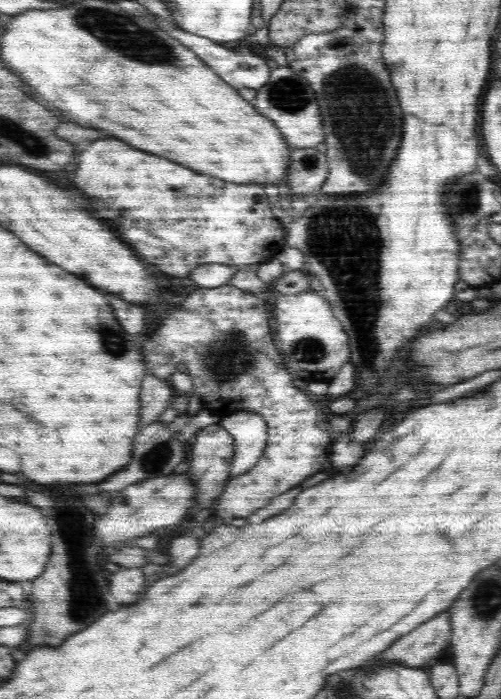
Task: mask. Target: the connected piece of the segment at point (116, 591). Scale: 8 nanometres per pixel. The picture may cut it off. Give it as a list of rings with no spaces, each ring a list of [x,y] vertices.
[[[121,568],[119,572],[112,575],[109,586],[116,602],[126,606],[142,600],[147,588],[146,576],[140,568]]]

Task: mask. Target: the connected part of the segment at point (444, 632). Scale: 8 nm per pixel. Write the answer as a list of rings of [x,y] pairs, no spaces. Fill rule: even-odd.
[[[446,610],[412,632],[401,636],[382,652],[373,664],[398,663],[405,667],[421,667],[433,658],[438,659],[449,643],[451,643],[451,626]]]

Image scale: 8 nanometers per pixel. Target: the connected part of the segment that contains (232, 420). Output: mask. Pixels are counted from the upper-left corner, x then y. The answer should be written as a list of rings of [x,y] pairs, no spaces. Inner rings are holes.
[[[238,410],[228,412],[228,416],[218,423],[232,435],[234,441],[230,474],[232,477],[240,476],[251,468],[250,464],[254,464],[258,456],[262,456],[262,448],[266,448],[266,421],[255,411]]]

